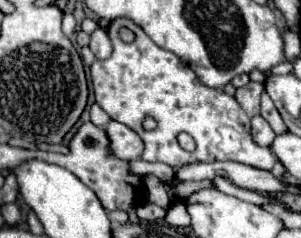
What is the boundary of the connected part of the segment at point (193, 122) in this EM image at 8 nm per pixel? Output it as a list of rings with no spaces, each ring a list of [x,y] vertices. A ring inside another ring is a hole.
[[[116,18],[110,22],[110,26],[106,28],[110,40],[112,40],[112,56],[108,60],[96,60],[90,68],[92,74],[92,84],[94,84],[94,94],[96,94],[96,104],[116,122],[120,124],[128,124],[128,128],[132,128],[142,140],[144,140],[144,152],[142,152],[142,160],[146,162],[164,162],[168,166],[182,168],[184,164],[192,164],[192,162],[216,162],[216,160],[234,160],[234,162],[242,162],[254,168],[262,168],[262,170],[272,170],[276,156],[272,154],[270,148],[260,148],[250,134],[250,118],[246,116],[246,112],[240,108],[240,104],[236,102],[234,96],[228,96],[224,90],[216,90],[216,88],[208,88],[206,84],[202,84],[198,80],[198,76],[188,68],[188,64],[184,64],[176,54],[156,46],[152,42],[152,38],[132,20],[128,18]],[[122,26],[128,26],[134,34],[136,40],[132,44],[124,44],[118,36],[118,30]],[[146,116],[152,116],[158,122],[158,128],[152,132],[146,132],[142,128],[142,120]],[[180,132],[188,132],[194,142],[196,142],[196,150],[194,152],[186,152],[180,148],[178,144],[178,134]]]

